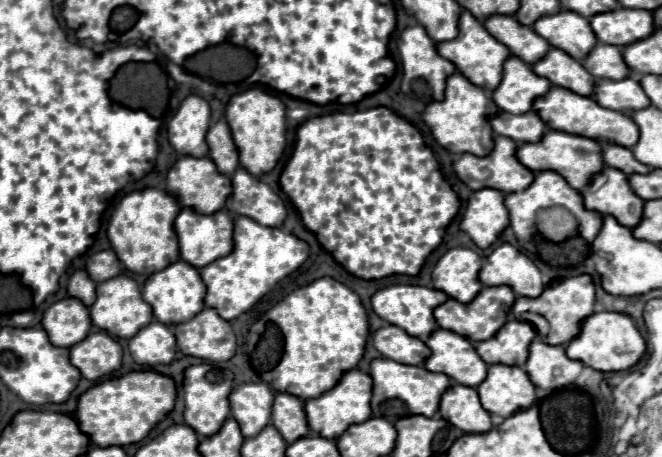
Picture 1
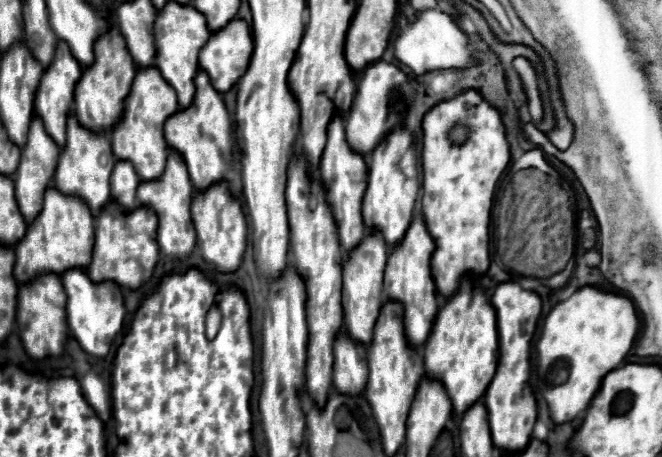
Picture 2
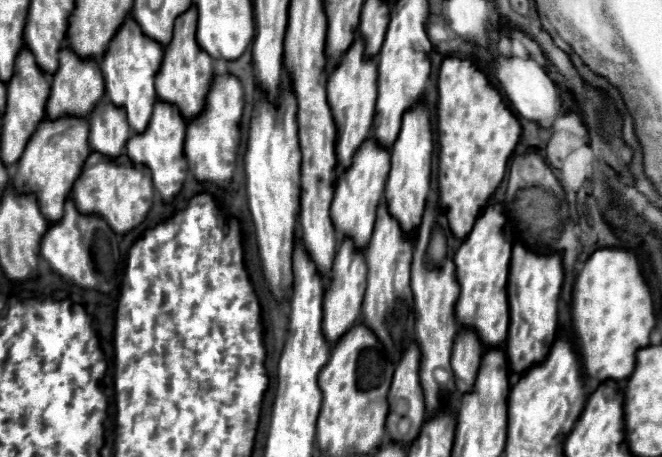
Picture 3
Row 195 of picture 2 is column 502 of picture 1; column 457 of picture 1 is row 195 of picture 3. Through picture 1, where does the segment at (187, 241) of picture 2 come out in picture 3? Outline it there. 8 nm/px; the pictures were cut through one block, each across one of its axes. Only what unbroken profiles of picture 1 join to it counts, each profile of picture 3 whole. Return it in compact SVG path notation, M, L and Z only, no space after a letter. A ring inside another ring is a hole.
M156 100L152 108L152 120L144 130L144 136L132 134L126 144L126 154L130 156L130 160L150 168L154 188L166 202L170 202L182 190L182 184L188 176L188 162L184 156L184 138L186 138L186 120L180 116L180 110L174 104Z

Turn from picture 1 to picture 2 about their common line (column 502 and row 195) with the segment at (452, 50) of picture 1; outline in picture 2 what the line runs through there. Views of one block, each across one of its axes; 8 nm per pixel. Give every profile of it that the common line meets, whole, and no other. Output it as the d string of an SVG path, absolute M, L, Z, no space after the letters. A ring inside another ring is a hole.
M54 186L46 188L44 208L40 216L28 226L26 236L18 246L14 262L14 278L18 284L26 284L42 274L62 276L66 270L82 268L86 270L92 262L92 244L94 244L94 218L88 206L76 196L64 196Z

